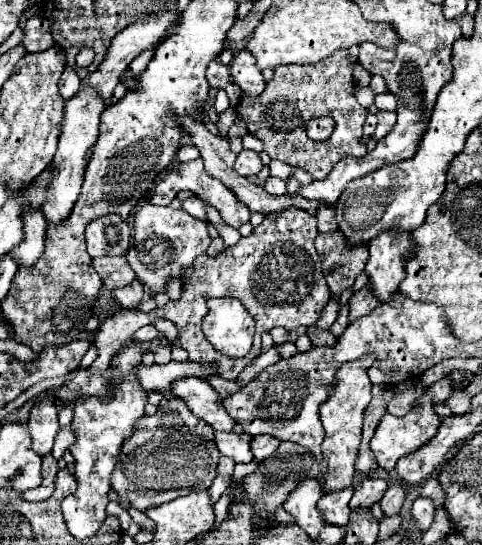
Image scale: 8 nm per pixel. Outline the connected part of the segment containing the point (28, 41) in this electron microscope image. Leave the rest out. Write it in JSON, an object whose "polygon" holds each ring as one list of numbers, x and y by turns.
{"polygon":[[30,18,24,26,24,48,28,48,28,52,42,52,46,48,50,48,54,44,54,38,50,34,48,28,48,20,42,18]]}

